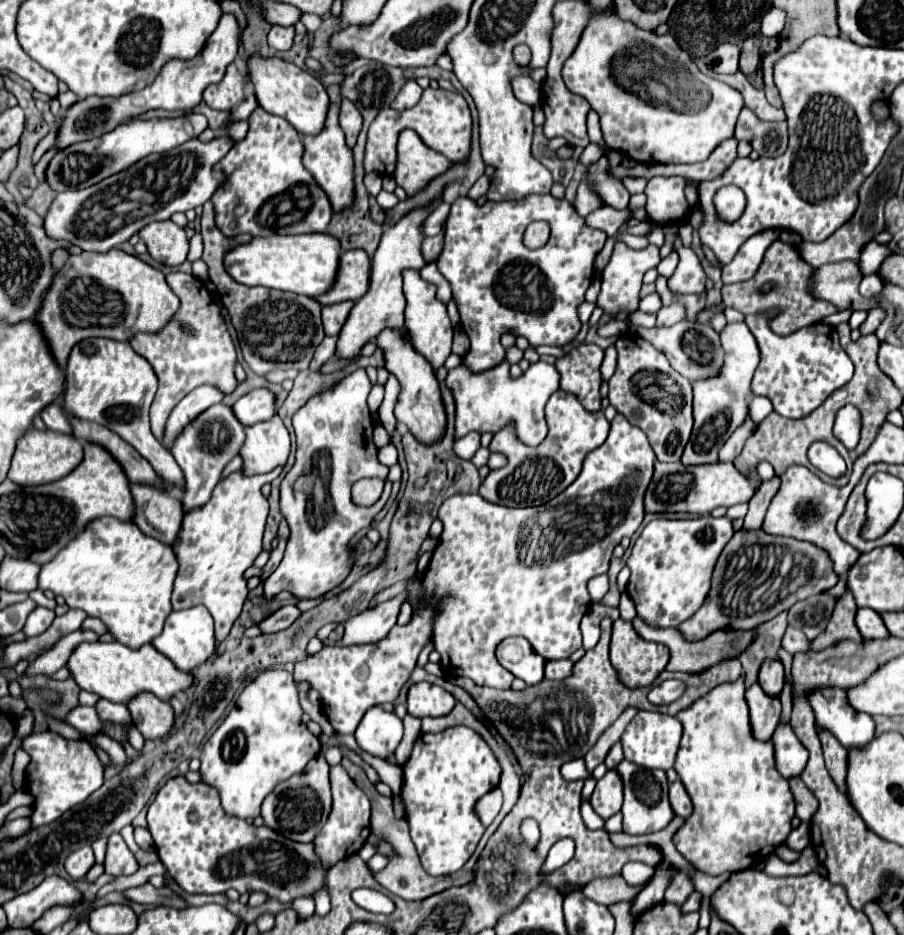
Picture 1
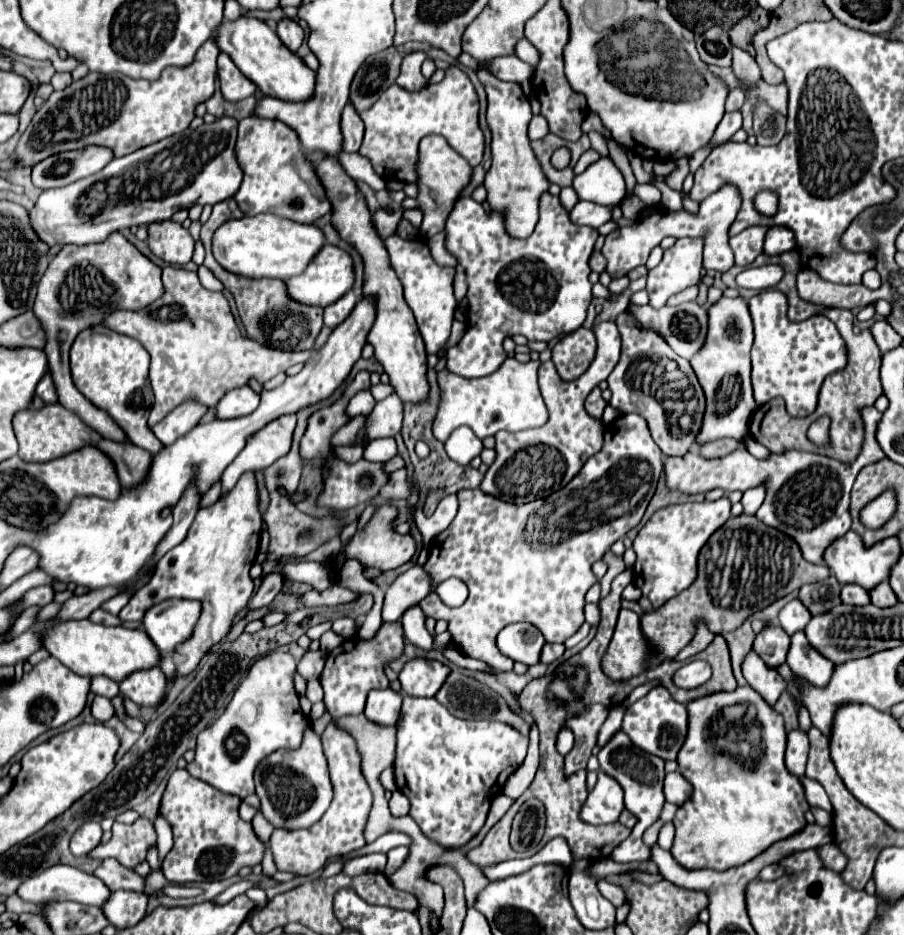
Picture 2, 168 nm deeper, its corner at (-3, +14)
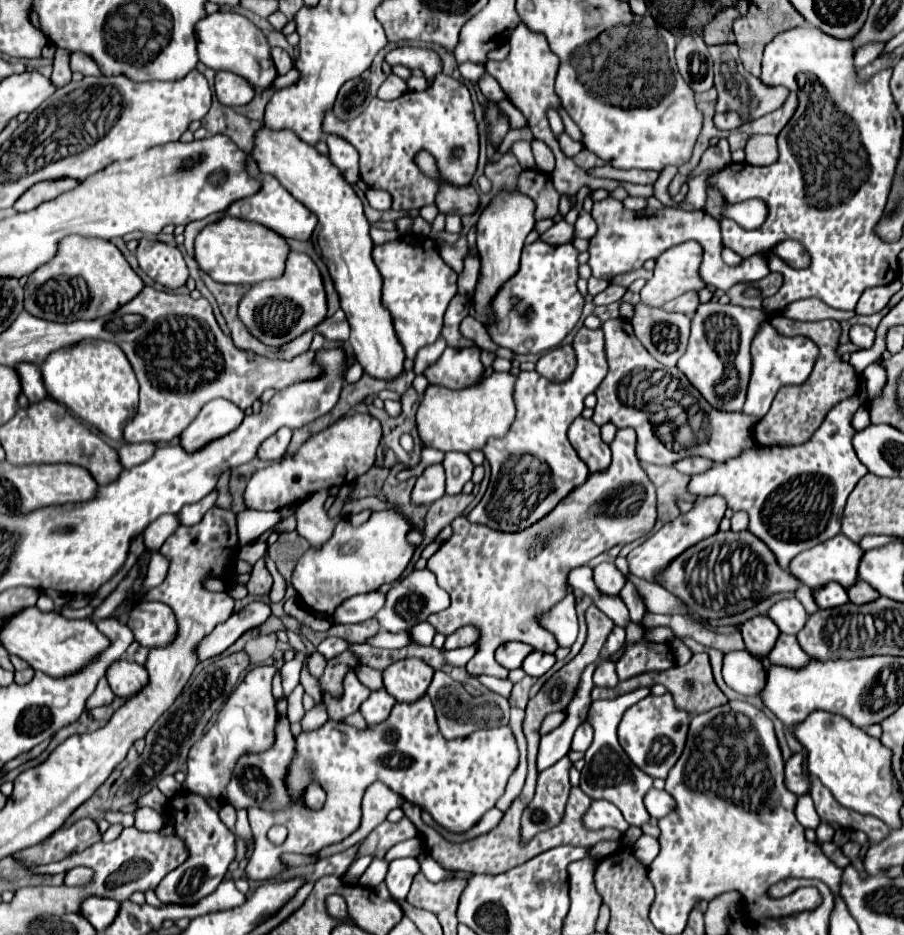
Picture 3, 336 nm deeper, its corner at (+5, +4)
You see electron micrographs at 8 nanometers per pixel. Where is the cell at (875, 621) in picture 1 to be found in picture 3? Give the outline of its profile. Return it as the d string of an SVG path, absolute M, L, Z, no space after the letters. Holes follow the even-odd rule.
M829 582L823 588L815 590L813 598L815 598L815 604L819 608L833 608L833 606L841 606L841 604L849 602L847 590L837 582Z

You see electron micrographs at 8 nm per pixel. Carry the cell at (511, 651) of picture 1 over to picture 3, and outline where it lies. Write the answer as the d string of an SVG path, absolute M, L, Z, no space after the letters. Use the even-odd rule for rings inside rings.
M509 642L509 644L503 644L495 650L495 660L505 666L507 670L513 670L513 668L521 668L521 662L525 660L525 656L531 652L533 648L531 646L525 646L523 642Z

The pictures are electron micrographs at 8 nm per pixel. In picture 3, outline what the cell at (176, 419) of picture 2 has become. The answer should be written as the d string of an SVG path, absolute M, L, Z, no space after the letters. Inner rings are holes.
M143 442L143 444L123 444L117 452L121 466L133 468L133 466L145 462L149 458L149 454L153 454L153 448L155 448L155 444L151 444L151 442L149 444L147 442Z

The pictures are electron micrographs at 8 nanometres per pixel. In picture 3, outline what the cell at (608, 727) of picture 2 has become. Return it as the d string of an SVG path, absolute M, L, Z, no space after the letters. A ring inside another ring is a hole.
M583 722L577 730L575 730L575 736L573 736L573 742L571 742L571 750L573 752L585 752L589 748L593 740L593 728L589 722Z

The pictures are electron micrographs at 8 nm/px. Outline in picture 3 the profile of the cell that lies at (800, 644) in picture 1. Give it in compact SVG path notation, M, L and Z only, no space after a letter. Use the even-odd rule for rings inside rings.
M783 598L783 600L775 602L769 608L767 616L785 634L797 634L801 630L801 626L805 626L805 622L807 622L807 612L797 598Z

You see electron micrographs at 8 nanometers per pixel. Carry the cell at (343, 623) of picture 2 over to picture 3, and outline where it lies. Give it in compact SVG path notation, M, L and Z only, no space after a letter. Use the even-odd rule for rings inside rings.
M327 638L327 640L323 640L323 642L317 646L317 652L319 652L325 660L331 660L331 658L335 658L337 654L341 654L345 648L349 648L349 644L341 642L341 638Z

